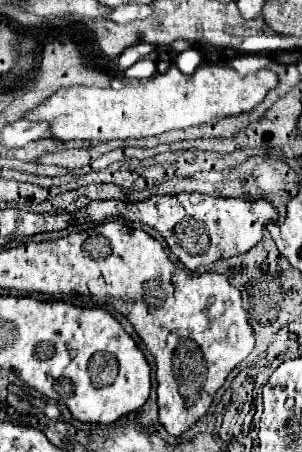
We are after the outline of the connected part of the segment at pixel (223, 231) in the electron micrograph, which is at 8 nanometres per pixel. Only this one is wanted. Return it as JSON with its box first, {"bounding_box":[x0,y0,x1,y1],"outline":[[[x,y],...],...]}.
{"bounding_box":[92,193,278,271],"outline":[[[180,193],[180,195],[164,195],[164,197],[152,195],[150,199],[140,203],[130,203],[130,201],[92,203],[94,221],[104,221],[110,215],[132,219],[158,229],[168,249],[190,271],[198,267],[206,267],[218,259],[228,259],[250,251],[262,239],[264,225],[278,217],[276,209],[268,201],[218,199],[202,193]]]}

